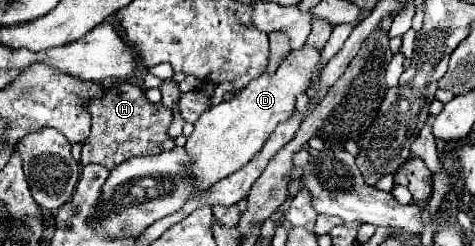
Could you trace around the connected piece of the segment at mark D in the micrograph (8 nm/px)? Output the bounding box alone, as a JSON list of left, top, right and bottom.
[185,46,321,188]

